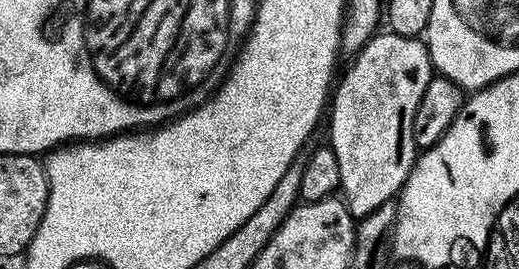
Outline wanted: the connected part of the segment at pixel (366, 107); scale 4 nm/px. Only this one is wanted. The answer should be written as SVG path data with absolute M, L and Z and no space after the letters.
M382 30L375 34L351 60L354 61L351 62L350 69L343 76L341 73L340 79L332 92L332 103L328 108L328 120L330 116L330 140L328 140L328 147L336 154L336 158L340 158L341 199L346 201L346 206L354 217L361 218L372 214L372 210L376 210L376 206L384 206L384 202L394 200L406 184L408 174L414 169L414 161L419 149L412 138L412 122L416 118L416 110L420 106L420 98L424 98L424 90L428 87L428 82L432 75L432 65L430 63L430 51L427 50L425 43L421 39L412 36L398 36L395 32L389 30Z

